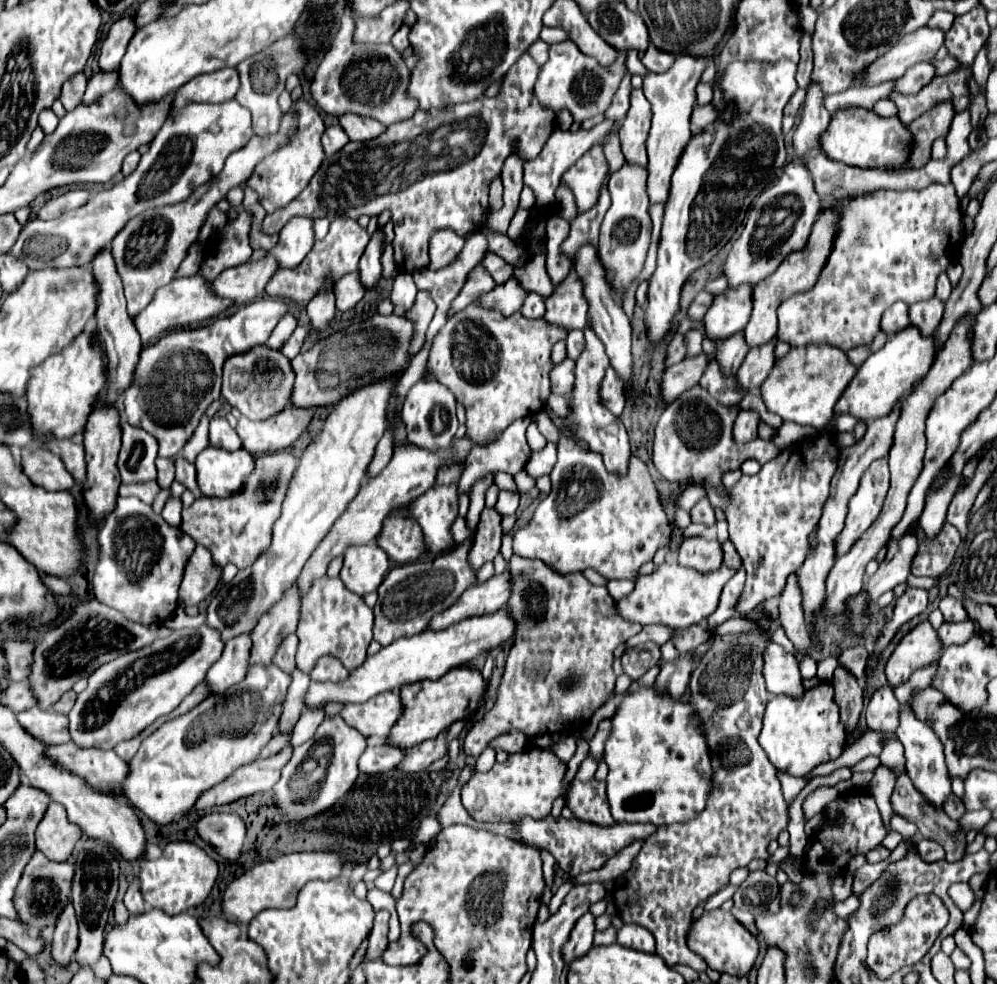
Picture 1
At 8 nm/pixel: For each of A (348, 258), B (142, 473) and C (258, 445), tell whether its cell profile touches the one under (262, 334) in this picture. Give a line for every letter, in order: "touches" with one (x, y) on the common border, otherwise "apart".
A: touches (276, 297)
B: touches (149, 433)
C: apart

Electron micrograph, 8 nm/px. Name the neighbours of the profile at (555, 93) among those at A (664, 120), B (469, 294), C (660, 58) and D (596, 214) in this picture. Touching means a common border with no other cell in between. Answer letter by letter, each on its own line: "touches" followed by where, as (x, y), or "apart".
A: apart
B: apart
C: apart
D: apart

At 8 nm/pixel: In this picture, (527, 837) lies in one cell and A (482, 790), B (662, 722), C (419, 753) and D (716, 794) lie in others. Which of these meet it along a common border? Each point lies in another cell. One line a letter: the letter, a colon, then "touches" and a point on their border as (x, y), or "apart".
A: touches (526, 815)
B: touches (637, 822)
C: apart
D: touches (652, 833)

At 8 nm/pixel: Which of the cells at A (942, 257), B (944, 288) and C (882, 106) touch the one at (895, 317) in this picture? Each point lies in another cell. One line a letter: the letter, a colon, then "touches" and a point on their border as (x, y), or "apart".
A: touches (888, 307)
B: apart
C: apart

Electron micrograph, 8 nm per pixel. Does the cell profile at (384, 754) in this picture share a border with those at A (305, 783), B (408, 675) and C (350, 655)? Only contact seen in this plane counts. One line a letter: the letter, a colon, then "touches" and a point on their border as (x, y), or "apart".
A: touches (359, 758)
B: apart
C: apart

